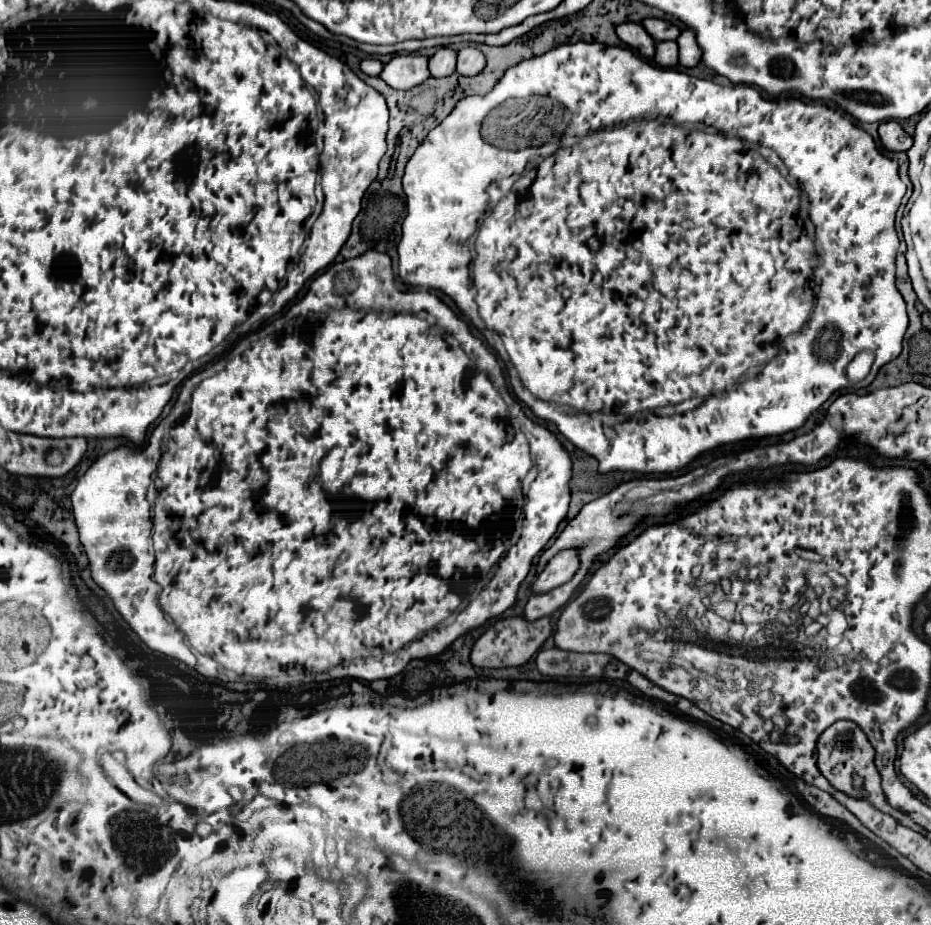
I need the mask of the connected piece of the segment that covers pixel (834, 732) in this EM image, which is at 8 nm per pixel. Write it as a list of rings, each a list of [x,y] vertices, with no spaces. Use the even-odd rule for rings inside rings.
[[[836,721],[830,725],[818,739],[818,769],[830,781],[830,785],[854,799],[870,799],[870,803],[886,813],[892,815],[892,807],[888,805],[886,797],[882,795],[880,775],[874,767],[874,749],[866,737],[866,733],[854,721]]]

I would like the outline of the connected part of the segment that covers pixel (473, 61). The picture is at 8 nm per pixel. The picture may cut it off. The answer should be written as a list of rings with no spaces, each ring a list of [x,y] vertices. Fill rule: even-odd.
[[[464,47],[458,51],[458,67],[460,75],[478,75],[486,67],[486,57],[476,47]]]

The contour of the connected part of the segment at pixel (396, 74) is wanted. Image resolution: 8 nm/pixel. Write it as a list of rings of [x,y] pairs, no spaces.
[[[398,55],[386,63],[380,75],[394,89],[412,89],[430,77],[428,57],[424,55]]]

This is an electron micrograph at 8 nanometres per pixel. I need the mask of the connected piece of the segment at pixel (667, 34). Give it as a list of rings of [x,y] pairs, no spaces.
[[[646,19],[642,21],[644,29],[656,39],[656,41],[676,41],[680,29],[664,19]]]

